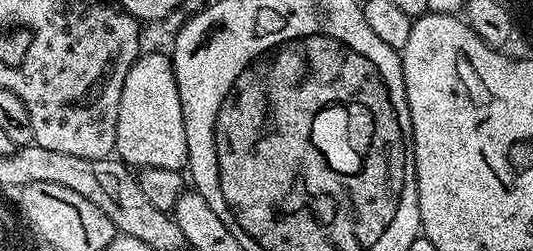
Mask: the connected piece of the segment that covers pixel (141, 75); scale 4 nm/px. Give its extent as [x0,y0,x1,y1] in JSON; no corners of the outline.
[114,51,187,171]

